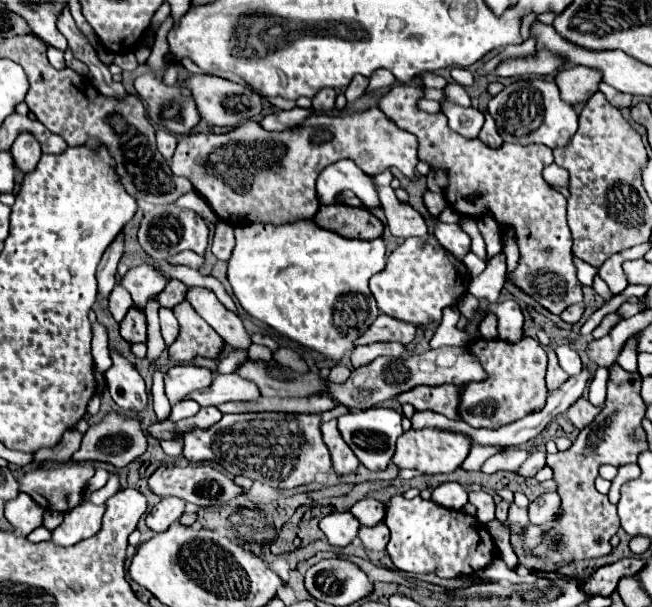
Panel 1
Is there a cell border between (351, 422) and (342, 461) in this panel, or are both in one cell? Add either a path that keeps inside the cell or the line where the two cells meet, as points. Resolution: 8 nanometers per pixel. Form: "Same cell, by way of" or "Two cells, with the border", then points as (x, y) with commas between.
Two cells, with the border (338, 420), (339, 432), (341, 432), (343, 440), (345, 440), (347, 446), (351, 448), (353, 454), (357, 456), (360, 463)

